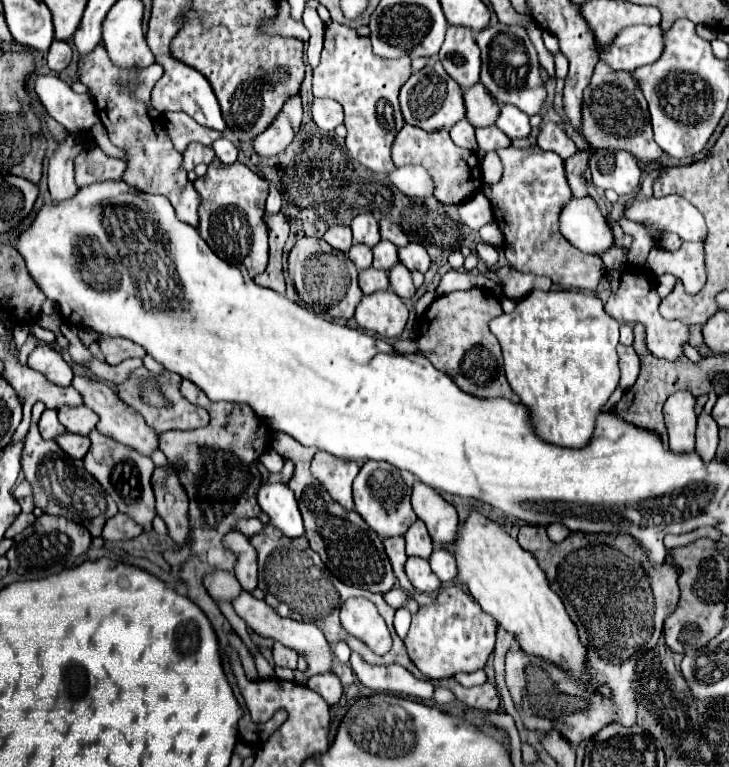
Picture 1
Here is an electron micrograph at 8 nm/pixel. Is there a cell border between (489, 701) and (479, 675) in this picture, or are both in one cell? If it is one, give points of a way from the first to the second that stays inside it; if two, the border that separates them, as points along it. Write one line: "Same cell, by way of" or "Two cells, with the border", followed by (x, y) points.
Two cells, with the border (455, 677), (455, 680), (457, 680), (459, 684), (462, 684), (466, 687), (478, 686), (484, 684), (487, 681)

